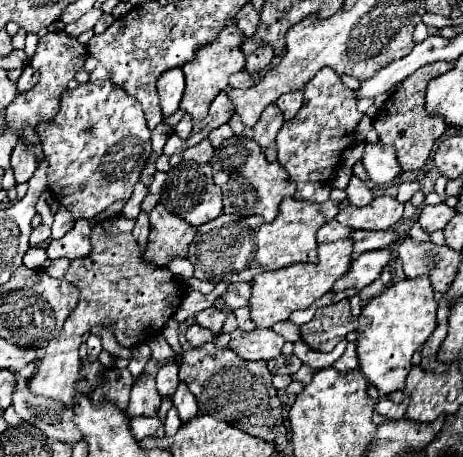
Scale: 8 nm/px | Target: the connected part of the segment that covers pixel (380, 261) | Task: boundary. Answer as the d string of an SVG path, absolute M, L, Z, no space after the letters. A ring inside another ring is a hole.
M371 250L361 254L359 258L355 258L347 270L347 274L343 274L335 286L331 288L331 292L341 292L347 288L355 288L361 290L365 286L369 286L373 280L379 278L381 270L387 266L391 258L389 250Z

